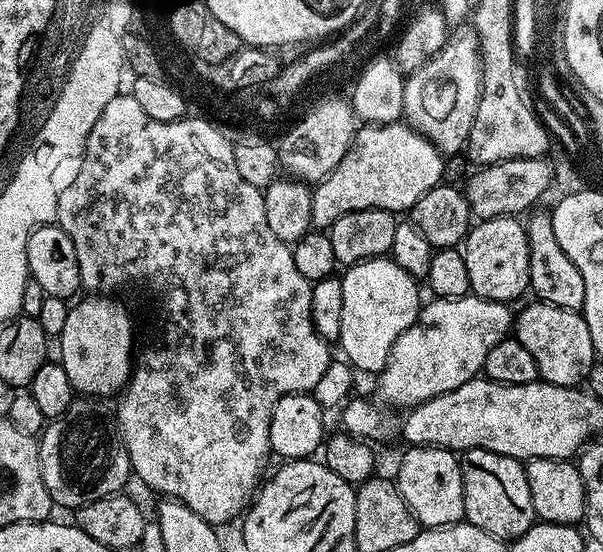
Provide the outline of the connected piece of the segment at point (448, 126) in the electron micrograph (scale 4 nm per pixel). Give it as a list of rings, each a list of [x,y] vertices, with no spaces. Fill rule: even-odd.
[[[453,29],[444,45],[405,77],[402,118],[427,142],[436,146],[441,155],[449,156],[459,150],[461,153],[467,147],[479,99],[480,51],[476,31]]]

